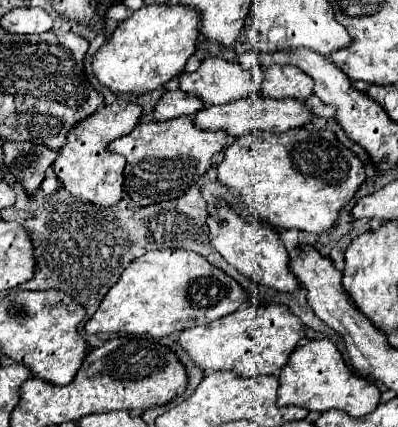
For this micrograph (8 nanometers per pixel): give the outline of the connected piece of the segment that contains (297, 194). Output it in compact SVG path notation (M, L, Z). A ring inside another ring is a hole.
M294 128L280 136L270 132L240 136L234 144L226 146L224 160L218 166L218 180L244 200L252 216L260 216L268 224L284 230L296 228L296 230L320 234L336 226L340 218L340 210L364 184L366 172L364 172L364 162L344 144L340 144L334 132Z

